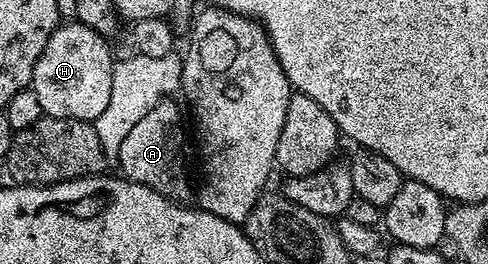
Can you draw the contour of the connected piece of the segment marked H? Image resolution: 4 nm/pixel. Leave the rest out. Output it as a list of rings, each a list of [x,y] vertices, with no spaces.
[[[64,22],[48,36],[46,46],[32,71],[30,91],[38,98],[45,116],[54,118],[74,118],[94,122],[106,105],[110,103],[110,86],[112,85],[112,65],[114,55],[108,49],[109,41],[90,26],[79,22]]]

